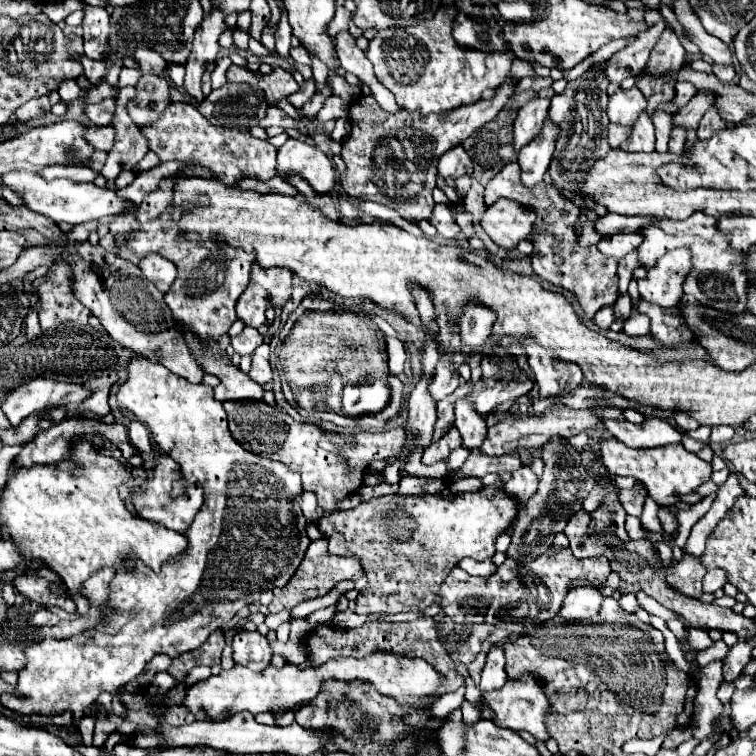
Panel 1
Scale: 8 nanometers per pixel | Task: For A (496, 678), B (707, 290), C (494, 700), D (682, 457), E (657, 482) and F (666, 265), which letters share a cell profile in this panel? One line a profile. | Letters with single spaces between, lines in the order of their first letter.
A
B
C
D E
F

